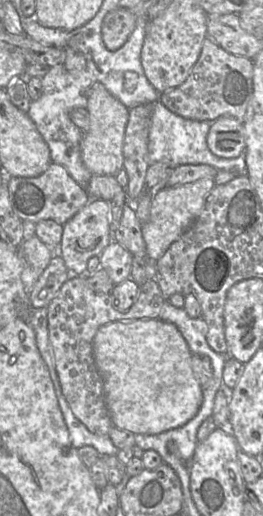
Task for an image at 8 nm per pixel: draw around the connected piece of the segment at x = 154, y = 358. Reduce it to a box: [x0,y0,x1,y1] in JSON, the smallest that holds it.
[92,318,203,435]

